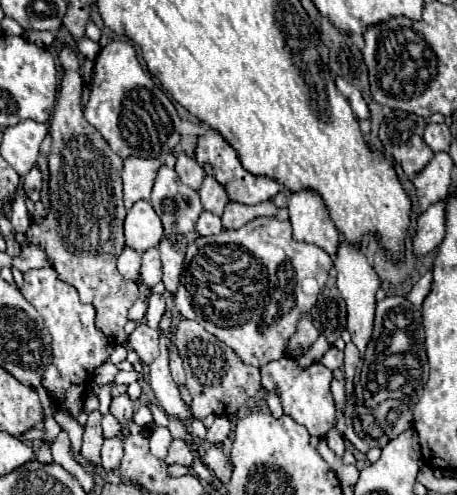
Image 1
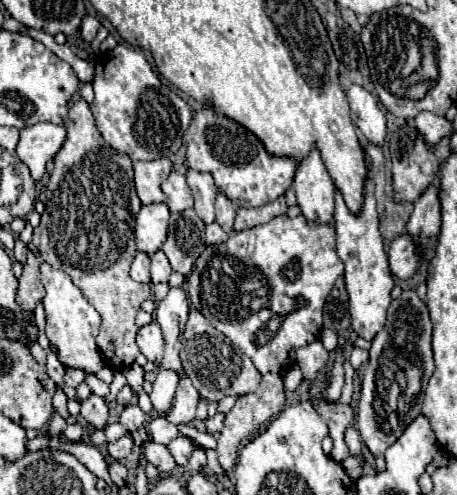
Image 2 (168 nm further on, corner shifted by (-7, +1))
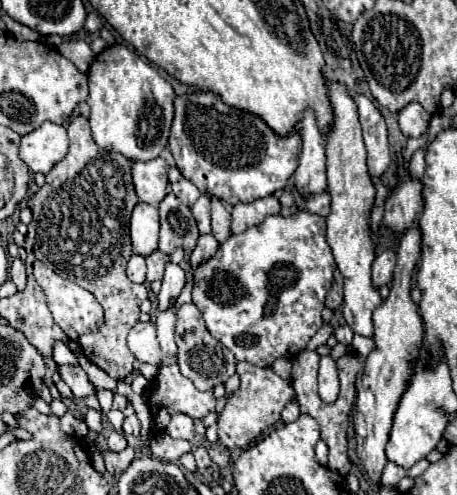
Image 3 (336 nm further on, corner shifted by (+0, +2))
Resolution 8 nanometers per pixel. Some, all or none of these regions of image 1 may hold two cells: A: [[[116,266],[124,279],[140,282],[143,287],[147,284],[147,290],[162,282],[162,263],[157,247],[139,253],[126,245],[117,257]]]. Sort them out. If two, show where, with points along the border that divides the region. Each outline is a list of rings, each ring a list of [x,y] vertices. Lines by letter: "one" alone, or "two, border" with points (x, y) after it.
A: two, border (142, 253), (139, 269), (140, 281)

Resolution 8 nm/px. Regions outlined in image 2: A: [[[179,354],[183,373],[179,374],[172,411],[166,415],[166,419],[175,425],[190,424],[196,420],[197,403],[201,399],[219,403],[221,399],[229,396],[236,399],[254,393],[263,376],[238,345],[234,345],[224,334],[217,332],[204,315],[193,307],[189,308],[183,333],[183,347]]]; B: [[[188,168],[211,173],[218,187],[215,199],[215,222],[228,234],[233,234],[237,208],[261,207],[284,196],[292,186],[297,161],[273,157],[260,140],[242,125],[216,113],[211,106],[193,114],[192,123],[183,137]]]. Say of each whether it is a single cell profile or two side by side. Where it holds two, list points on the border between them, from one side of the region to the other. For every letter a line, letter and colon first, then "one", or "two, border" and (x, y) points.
A: two, border (183, 371), (193, 385), (202, 398)
B: two, border (218, 190), (228, 199), (236, 208)

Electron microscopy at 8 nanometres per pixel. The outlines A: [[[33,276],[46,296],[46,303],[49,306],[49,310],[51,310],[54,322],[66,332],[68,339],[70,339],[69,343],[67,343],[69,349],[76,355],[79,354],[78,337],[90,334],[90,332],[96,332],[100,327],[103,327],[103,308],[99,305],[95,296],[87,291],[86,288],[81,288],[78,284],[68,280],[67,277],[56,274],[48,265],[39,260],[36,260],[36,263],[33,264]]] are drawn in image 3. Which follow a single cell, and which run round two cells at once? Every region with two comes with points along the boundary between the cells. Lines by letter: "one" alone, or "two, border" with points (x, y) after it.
A: one

